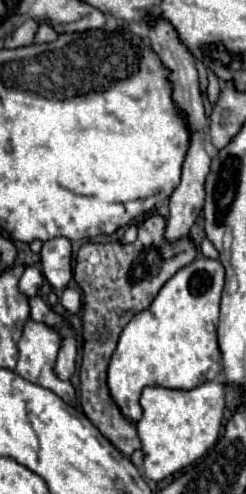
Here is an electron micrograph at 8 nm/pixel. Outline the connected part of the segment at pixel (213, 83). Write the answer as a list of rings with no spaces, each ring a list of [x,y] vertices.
[[[209,71],[209,89],[207,89],[207,97],[209,97],[209,103],[211,103],[211,105],[217,103],[219,91],[221,91],[219,79],[215,79],[215,75],[211,75],[211,71]]]

